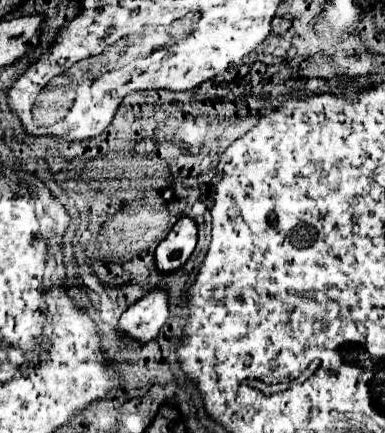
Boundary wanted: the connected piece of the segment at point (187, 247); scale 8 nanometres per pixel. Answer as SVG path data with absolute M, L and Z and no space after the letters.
M180 217L166 239L156 247L156 267L160 271L180 269L192 255L198 239L198 223L190 217Z

